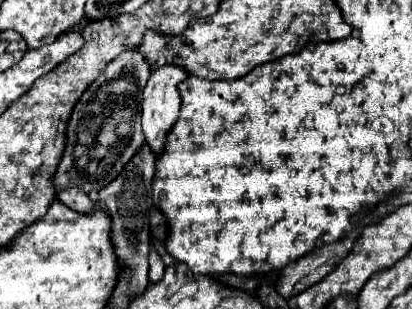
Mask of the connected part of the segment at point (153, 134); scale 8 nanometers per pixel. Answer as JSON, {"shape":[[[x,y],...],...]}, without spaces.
{"shape":[[[165,65],[157,71],[151,73],[145,89],[143,89],[143,101],[141,101],[141,119],[143,119],[143,135],[145,135],[145,143],[149,145],[149,149],[159,157],[163,147],[165,147],[165,137],[169,133],[169,129],[175,125],[175,121],[179,119],[179,107],[181,107],[181,97],[177,95],[177,83],[181,83],[187,77],[187,73],[181,67],[173,67],[173,65]]]}

